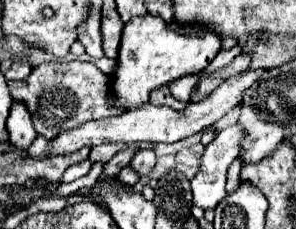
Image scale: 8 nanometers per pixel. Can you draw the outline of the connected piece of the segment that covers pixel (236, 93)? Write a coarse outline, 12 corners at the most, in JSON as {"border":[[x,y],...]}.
{"border":[[260,69],[224,81],[174,111],[150,101],[86,121],[56,139],[38,135],[24,157],[102,143],[176,143],[210,129]]}

